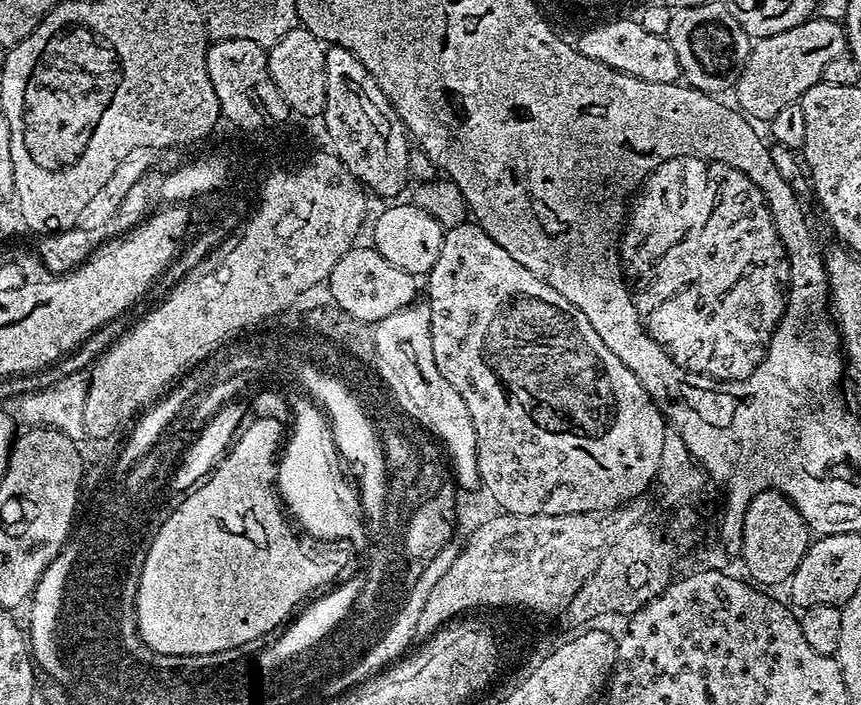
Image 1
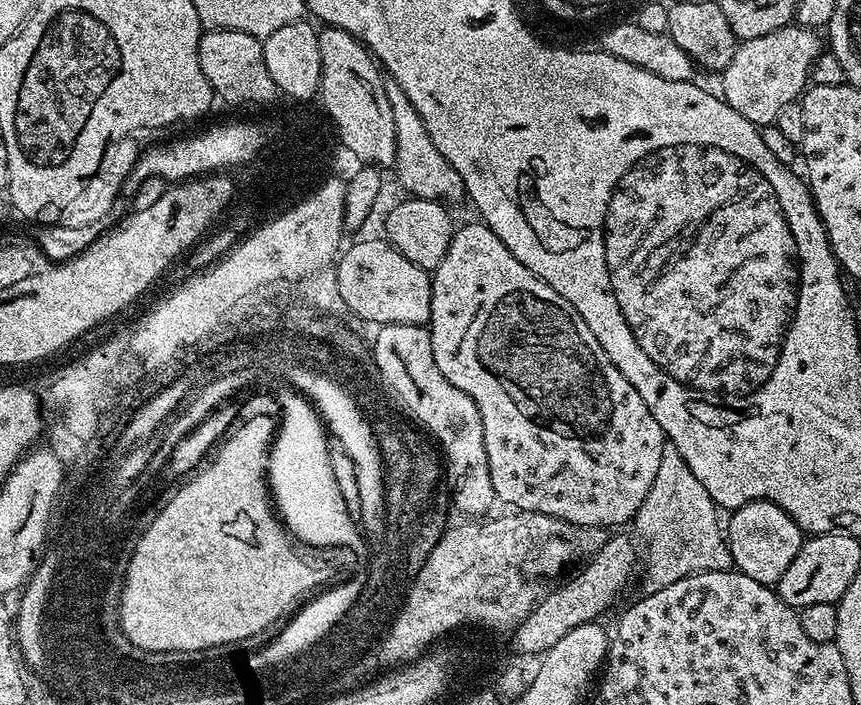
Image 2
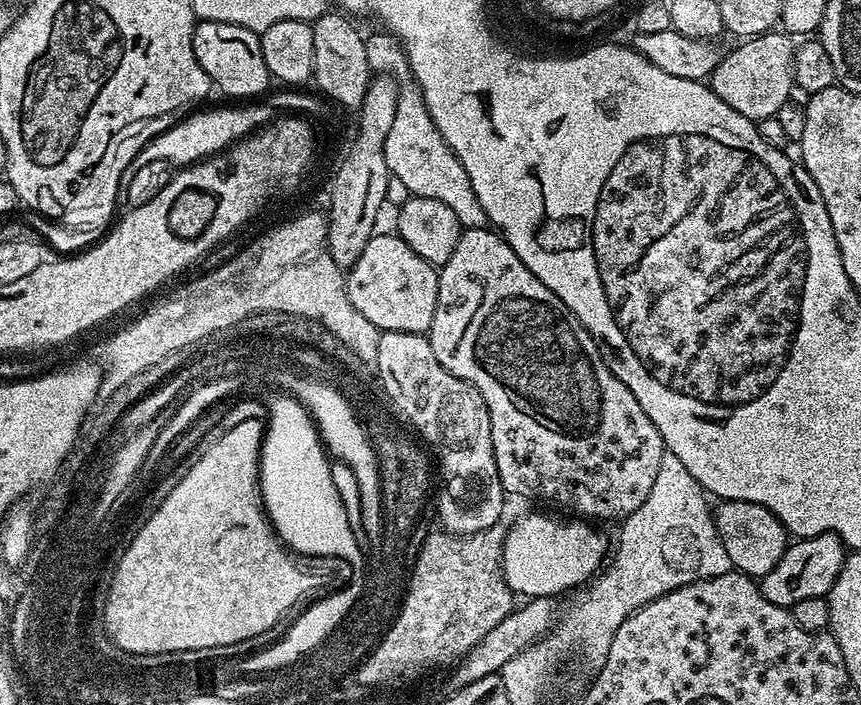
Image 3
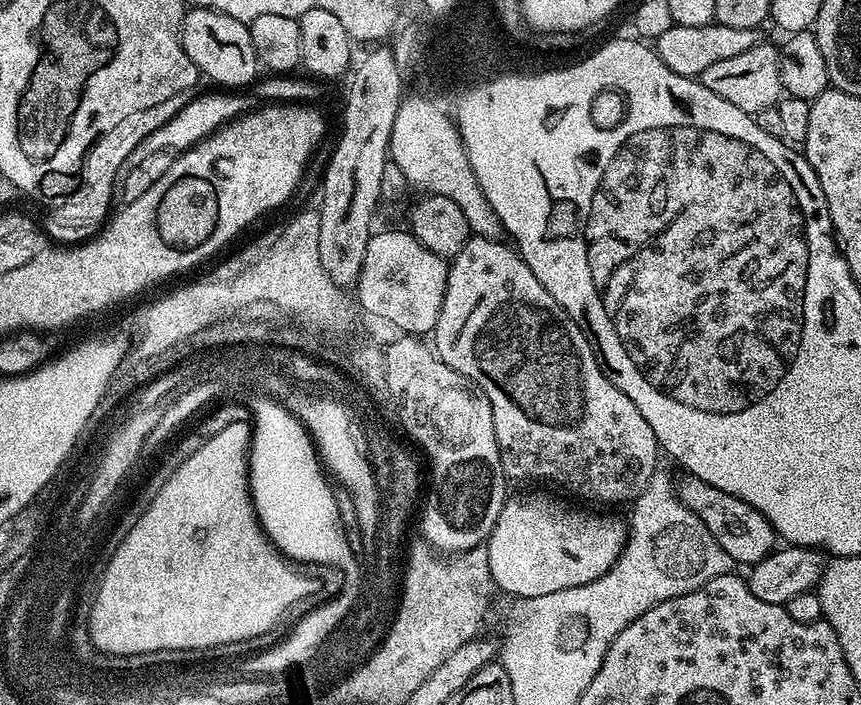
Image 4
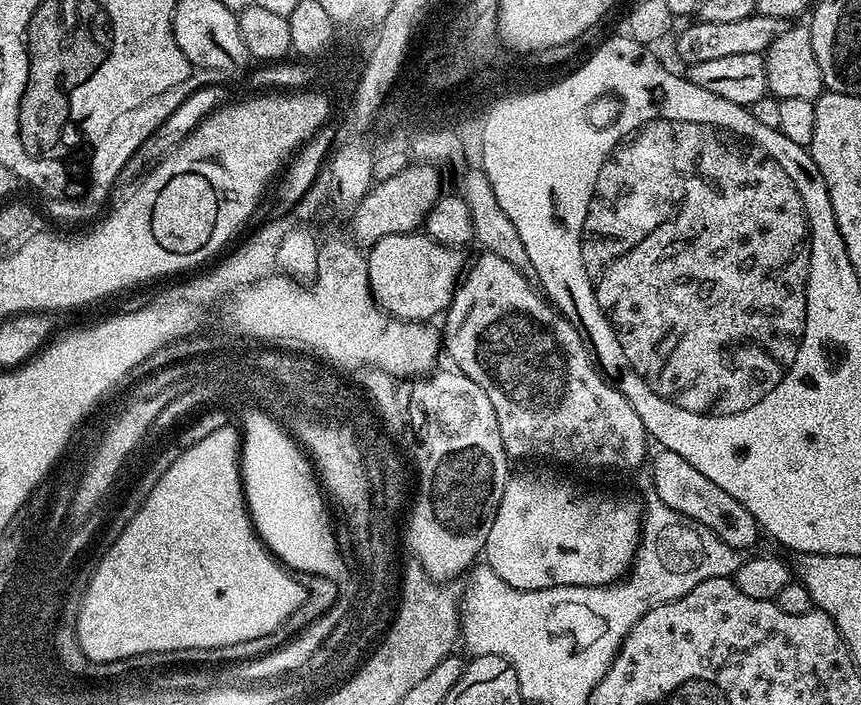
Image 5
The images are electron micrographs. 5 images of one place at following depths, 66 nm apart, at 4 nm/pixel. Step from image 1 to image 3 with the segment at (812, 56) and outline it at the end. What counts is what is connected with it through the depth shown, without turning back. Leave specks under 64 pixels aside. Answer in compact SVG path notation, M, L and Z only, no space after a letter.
M773 30L764 32L761 36L745 39L737 44L740 45L733 52L725 51L721 55L718 66L712 71L710 77L712 92L718 94L718 98L722 98L722 102L726 102L726 106L738 110L738 114L742 114L747 120L755 122L762 118L775 116L782 105L789 103L791 96L788 95L794 92L792 59L796 50L793 37L783 30Z

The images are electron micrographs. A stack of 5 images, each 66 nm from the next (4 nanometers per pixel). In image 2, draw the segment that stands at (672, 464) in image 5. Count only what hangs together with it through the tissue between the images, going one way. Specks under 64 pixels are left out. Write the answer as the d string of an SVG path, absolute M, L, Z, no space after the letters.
M751 500L729 516L732 517L726 520L726 539L735 571L754 578L754 582L776 585L790 562L794 562L794 554L804 545L805 533L782 506L774 506L769 500Z

